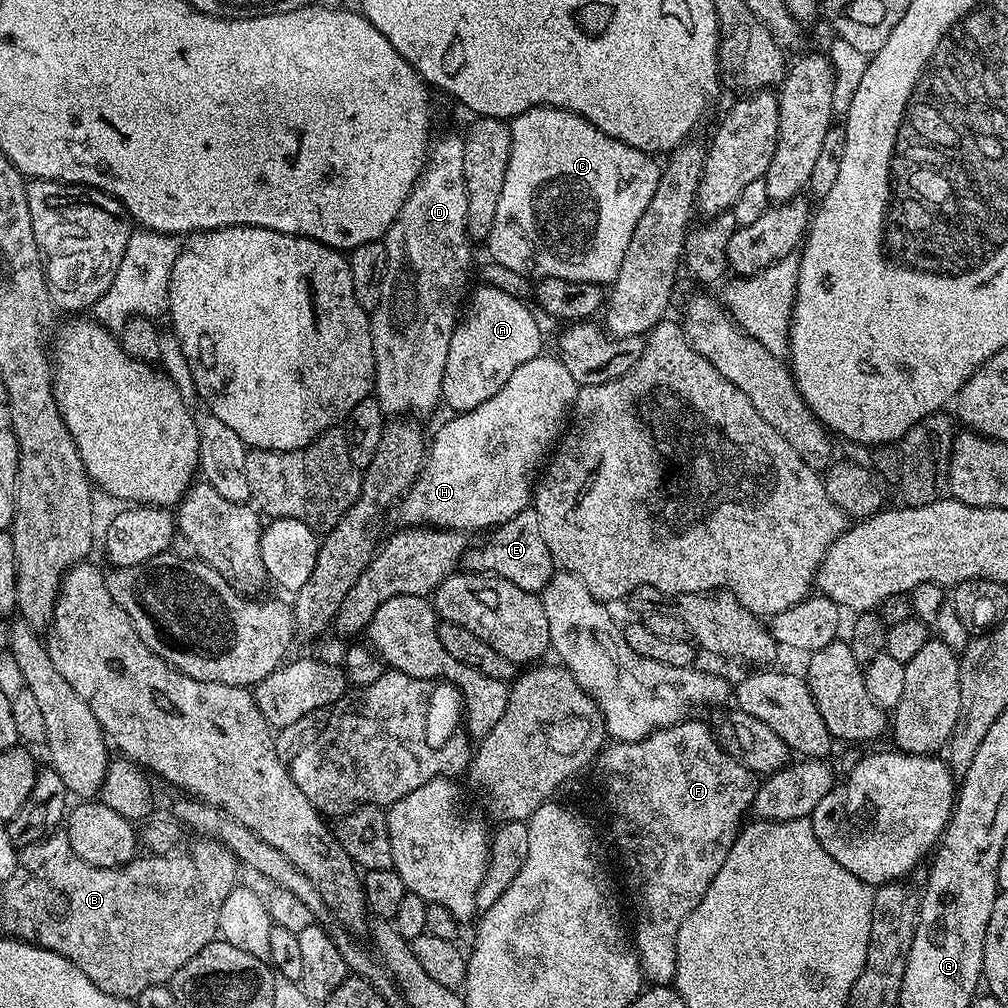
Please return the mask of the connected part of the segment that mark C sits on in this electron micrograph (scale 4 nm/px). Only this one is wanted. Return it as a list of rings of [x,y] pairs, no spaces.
[[[531,108],[512,117],[510,127],[510,162],[498,214],[494,214],[494,226],[486,241],[487,255],[529,278],[549,276],[611,285],[618,266],[622,266],[626,246],[630,246],[630,234],[634,234],[638,218],[642,218],[654,190],[658,190],[661,165],[655,164],[649,153],[610,138],[589,120],[565,108]]]

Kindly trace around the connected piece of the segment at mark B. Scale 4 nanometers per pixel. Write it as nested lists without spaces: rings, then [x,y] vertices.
[[[49,834],[43,840],[35,840],[33,844],[23,845],[19,849],[14,874],[10,874],[8,880],[3,881],[4,888],[4,920],[8,923],[8,928],[13,937],[23,940],[26,944],[37,944],[39,948],[45,948],[51,952],[56,952],[59,956],[65,956],[98,990],[102,990],[111,996],[120,996],[124,1000],[139,998],[142,990],[146,990],[155,984],[168,984],[172,976],[198,954],[206,945],[217,939],[220,931],[219,911],[222,910],[223,903],[226,902],[227,895],[232,888],[238,884],[236,879],[236,867],[238,861],[236,856],[225,844],[220,843],[215,838],[200,838],[196,845],[189,852],[181,851],[179,854],[171,855],[137,855],[129,864],[124,864],[120,868],[103,868],[102,866],[90,866],[90,862],[85,862],[83,858],[78,858],[74,854],[74,846],[70,846],[67,835]]]

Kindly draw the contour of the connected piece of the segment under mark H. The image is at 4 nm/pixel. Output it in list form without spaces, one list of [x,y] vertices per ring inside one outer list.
[[[541,354],[530,362],[522,362],[522,366],[518,366],[518,370],[506,378],[506,386],[502,386],[494,398],[486,398],[486,402],[474,410],[453,415],[452,420],[442,426],[442,430],[434,433],[424,458],[424,467],[398,501],[399,523],[404,526],[491,530],[529,507],[534,496],[532,475],[540,459],[542,464],[557,443],[569,419],[570,409],[576,403],[577,391],[578,385],[570,370],[566,370],[566,366],[555,355]]]

